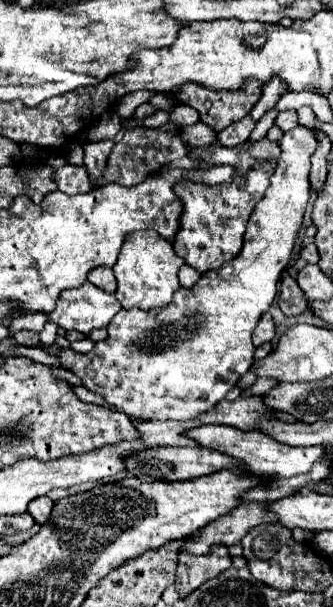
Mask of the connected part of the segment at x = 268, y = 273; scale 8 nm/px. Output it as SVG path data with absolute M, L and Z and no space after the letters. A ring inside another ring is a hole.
M302 125L284 133L280 141L282 153L278 157L276 171L270 179L270 187L264 193L250 215L248 229L244 235L244 247L240 255L220 269L204 273L194 289L178 289L172 301L164 309L120 309L108 325L108 337L98 341L94 349L86 355L72 351L70 347L60 347L60 363L76 373L84 387L102 395L108 403L122 409L126 415L136 419L174 419L188 421L200 413L214 409L218 401L236 385L236 381L252 367L254 363L254 345L252 331L258 319L274 303L278 281L284 267L290 261L306 205L310 199L310 157L316 151L316 133Z

